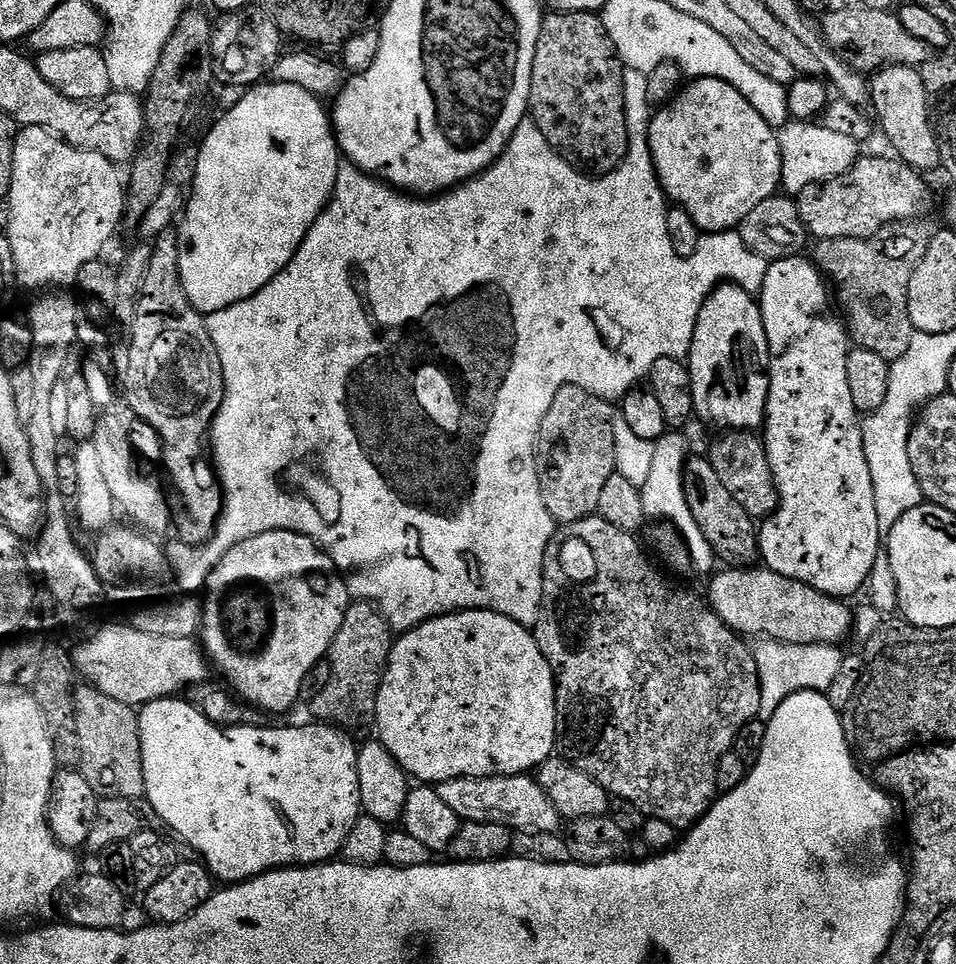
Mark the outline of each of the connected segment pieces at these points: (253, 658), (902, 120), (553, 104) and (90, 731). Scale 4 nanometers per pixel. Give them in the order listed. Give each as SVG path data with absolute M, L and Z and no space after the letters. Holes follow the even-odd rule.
M297 532L258 534L258 538L238 542L238 546L229 550L218 566L214 566L208 575L207 592L208 597L202 600L202 647L215 671L217 668L228 679L227 687L265 712L279 714L294 707L308 675L315 670L319 660L327 657L350 603L348 585L327 552L309 536ZM227 623L252 624L252 636L240 628L228 633Z
M888 65L871 77L870 92L874 97L874 104L876 100L877 106L880 107L878 122L881 127L884 126L885 138L892 143L891 151L921 174L928 174L931 168L939 169L940 137L936 134L926 82L919 69L904 65Z
M552 10L545 15L534 54L530 116L550 146L585 173L614 172L628 157L625 67L597 13Z
M91 686L74 692L78 736L84 757L78 767L94 786L97 797L140 800L144 796L144 767L140 749L140 721L133 705L114 702Z

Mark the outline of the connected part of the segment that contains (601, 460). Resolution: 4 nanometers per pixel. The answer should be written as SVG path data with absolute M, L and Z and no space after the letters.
M573 384L562 386L558 394L554 394L554 402L550 402L550 410L546 410L546 418L542 418L540 438L536 441L536 473L540 479L542 498L546 502L546 510L552 515L557 525L567 526L585 520L593 515L598 506L598 498L602 498L602 490L611 476L617 475L615 460L615 415L613 405L609 401L590 394L585 388Z

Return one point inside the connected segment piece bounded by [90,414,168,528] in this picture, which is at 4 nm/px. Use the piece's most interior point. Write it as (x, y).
(135, 495)

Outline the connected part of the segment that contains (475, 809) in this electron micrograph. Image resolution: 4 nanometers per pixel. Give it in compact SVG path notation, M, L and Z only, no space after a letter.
M528 774L523 776L487 776L481 780L478 778L458 778L439 785L438 791L442 802L446 802L446 806L450 806L450 810L454 810L454 814L458 814L461 821L464 822L469 820L494 822L498 826L506 826L516 832L560 832L562 828L560 826L560 824L562 825L560 811L554 806L554 802L550 802L550 798L544 787L540 785L539 779Z

